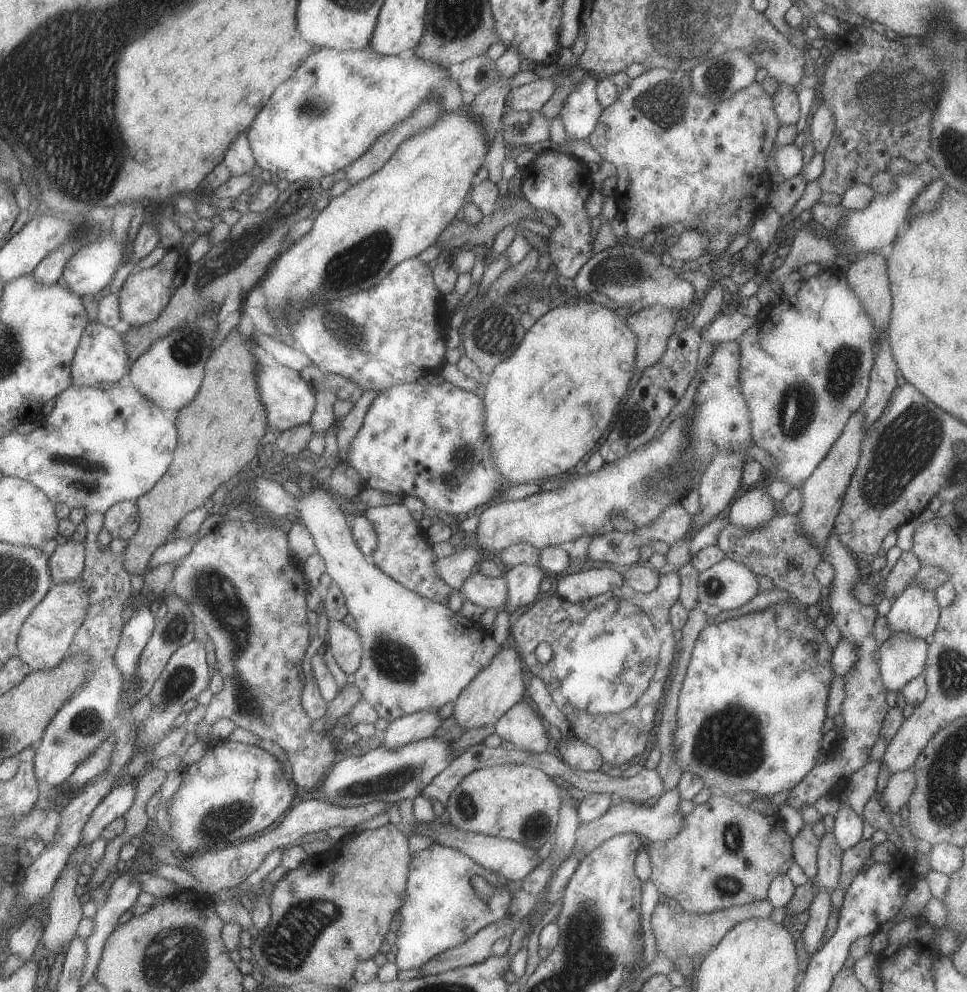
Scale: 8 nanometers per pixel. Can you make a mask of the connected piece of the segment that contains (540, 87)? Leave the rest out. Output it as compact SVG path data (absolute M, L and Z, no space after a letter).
M549 77L512 87L505 98L505 106L515 111L540 111L544 103L555 93L555 84Z

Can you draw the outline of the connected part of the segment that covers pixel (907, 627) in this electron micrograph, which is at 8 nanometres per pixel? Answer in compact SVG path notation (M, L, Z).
M918 583L908 585L892 602L886 615L892 632L913 634L930 640L941 617L936 593Z

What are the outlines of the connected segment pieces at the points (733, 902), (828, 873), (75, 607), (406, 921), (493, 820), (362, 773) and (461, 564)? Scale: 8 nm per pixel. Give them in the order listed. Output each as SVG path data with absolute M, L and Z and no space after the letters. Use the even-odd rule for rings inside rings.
M727 793L713 794L685 816L685 826L673 839L663 843L644 842L651 860L651 879L659 894L676 898L687 913L713 913L717 910L742 906L768 899L769 886L778 875L786 875L795 863L793 836L786 830L780 814L766 816L752 810L748 804L732 799Z
M833 832L824 833L819 839L817 854L818 874L814 880L816 889L826 889L830 892L838 887L841 875L843 848L837 843Z
M82 580L54 586L46 600L28 617L19 642L21 657L36 671L49 671L72 655L72 645L89 613L89 594Z
M433 843L426 850L412 853L407 880L407 894L398 928L397 959L400 971L418 969L433 956L465 943L481 928L502 920L509 914L513 892L500 885L500 875L478 864L459 850ZM483 876L496 888L495 894L484 901L474 891L470 878Z
M506 763L467 774L450 793L446 809L450 821L464 833L482 833L515 840L539 850L553 838L559 821L561 788L534 766Z
M430 737L405 744L394 750L380 745L359 757L348 755L342 761L331 766L330 772L319 787L319 794L312 798L330 802L336 807L357 807L378 802L394 804L394 802L401 802L406 798L415 799L437 774L452 764L457 753L452 750L452 743L454 742L450 742L448 739Z
M477 545L472 548L466 547L461 553L456 552L449 557L439 558L435 562L438 576L445 580L452 589L458 589L478 562L478 548Z

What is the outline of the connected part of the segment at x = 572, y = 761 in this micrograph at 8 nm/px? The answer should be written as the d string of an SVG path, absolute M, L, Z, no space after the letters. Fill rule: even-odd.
M578 738L562 740L558 746L562 759L576 770L598 771L605 762L598 750Z

